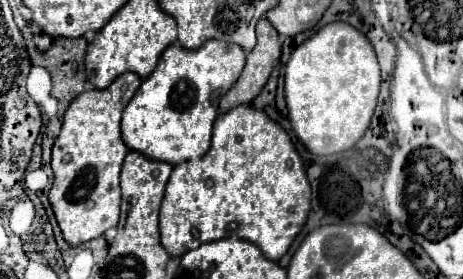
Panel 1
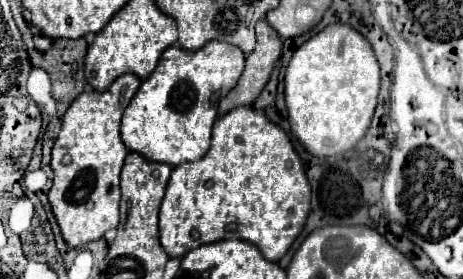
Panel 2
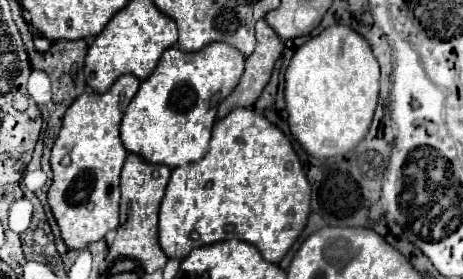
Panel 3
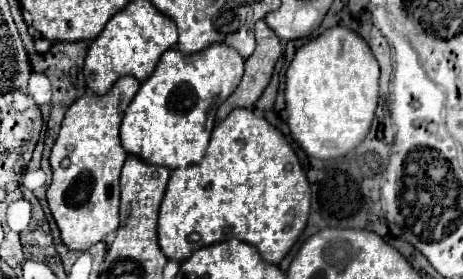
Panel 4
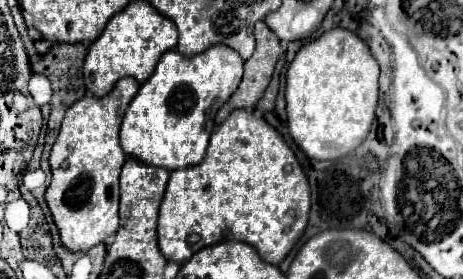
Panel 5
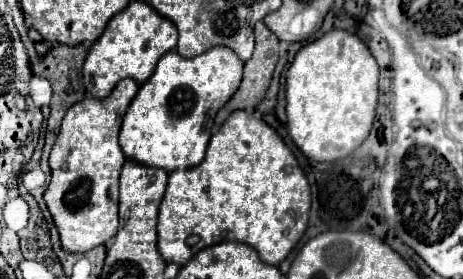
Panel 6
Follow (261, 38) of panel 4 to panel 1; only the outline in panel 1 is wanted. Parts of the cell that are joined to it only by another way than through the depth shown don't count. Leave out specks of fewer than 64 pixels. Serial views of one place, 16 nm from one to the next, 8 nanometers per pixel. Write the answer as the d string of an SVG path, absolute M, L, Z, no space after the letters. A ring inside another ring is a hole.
M266 18L256 24L256 36L258 42L246 56L246 68L242 70L236 84L220 100L220 112L226 112L238 104L250 104L270 78L270 72L280 58L280 34Z

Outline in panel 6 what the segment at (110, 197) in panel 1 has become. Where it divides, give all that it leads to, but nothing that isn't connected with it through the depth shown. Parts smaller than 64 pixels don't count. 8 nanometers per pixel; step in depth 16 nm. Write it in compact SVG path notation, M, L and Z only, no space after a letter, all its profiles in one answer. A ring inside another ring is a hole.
M124 78L102 100L86 96L76 102L62 120L60 134L50 152L52 180L44 200L60 232L62 248L68 252L84 254L98 244L106 244L118 230L118 176L126 162L124 152L120 152L118 130L136 92L136 80Z

